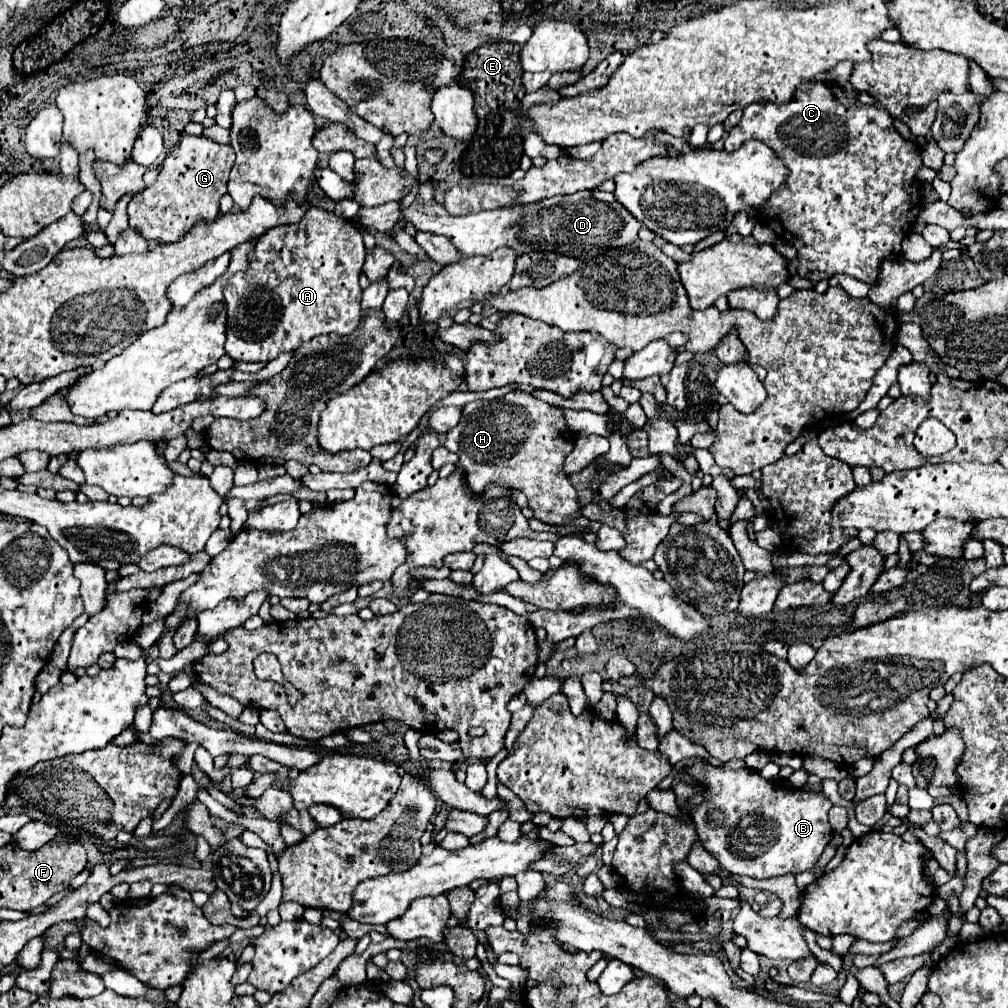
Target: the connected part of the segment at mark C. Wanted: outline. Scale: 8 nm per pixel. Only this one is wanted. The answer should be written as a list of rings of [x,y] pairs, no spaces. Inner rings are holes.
[[[802,83],[794,99],[786,105],[748,105],[742,121],[728,133],[724,151],[732,153],[748,139],[764,141],[790,169],[788,181],[774,191],[758,219],[772,229],[774,219],[780,221],[782,237],[798,249],[800,277],[818,283],[836,273],[846,273],[864,283],[874,283],[882,261],[900,257],[900,243],[912,231],[924,205],[922,183],[916,177],[922,167],[922,157],[920,147],[894,129],[894,119],[880,101],[872,105],[838,105],[826,83]]]

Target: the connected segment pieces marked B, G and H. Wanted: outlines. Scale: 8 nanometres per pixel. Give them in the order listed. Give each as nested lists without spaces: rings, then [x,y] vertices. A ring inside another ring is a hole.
[[[696,763],[696,765],[690,765],[688,771],[694,775],[694,779],[698,779],[702,785],[704,785],[704,803],[698,805],[698,807],[692,807],[692,819],[694,819],[694,825],[698,829],[698,835],[700,835],[700,843],[702,847],[720,861],[720,865],[730,871],[730,873],[736,873],[736,875],[748,875],[748,877],[754,877],[754,879],[770,879],[770,877],[778,877],[778,875],[784,875],[784,873],[802,873],[802,871],[816,871],[818,875],[822,875],[820,869],[816,869],[816,859],[822,855],[824,847],[830,843],[832,839],[832,827],[828,823],[828,811],[832,807],[832,803],[820,793],[820,791],[800,791],[800,789],[784,789],[780,787],[778,783],[770,783],[770,781],[764,781],[756,771],[752,769],[736,769],[736,771],[722,771],[718,767],[712,767],[712,765],[704,765],[704,763]]]
[[[184,135],[164,159],[156,183],[134,195],[128,203],[130,227],[156,245],[180,241],[198,221],[214,221],[220,215],[220,197],[228,193],[228,173],[234,163],[230,145],[218,145],[208,137]]]
[[[510,391],[504,397],[496,399],[478,399],[464,405],[460,423],[450,429],[444,437],[444,447],[460,455],[460,463],[466,471],[466,483],[474,493],[482,493],[490,483],[500,487],[518,487],[528,497],[528,507],[534,511],[534,517],[546,525],[566,525],[582,517],[576,489],[570,481],[570,475],[562,473],[564,459],[572,453],[576,433],[570,431],[564,419],[564,411],[556,405],[550,405],[542,399],[536,399],[526,391]]]

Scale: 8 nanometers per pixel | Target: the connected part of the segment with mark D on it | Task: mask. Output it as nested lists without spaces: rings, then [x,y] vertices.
[[[422,183],[416,201],[406,211],[400,211],[398,203],[386,203],[386,205],[372,207],[372,209],[362,207],[360,223],[368,225],[380,233],[388,233],[400,219],[404,219],[404,221],[414,223],[418,231],[428,231],[434,235],[448,237],[464,257],[490,255],[498,247],[510,247],[518,255],[532,253],[532,251],[554,251],[554,253],[562,253],[562,255],[568,255],[568,257],[574,257],[580,261],[588,261],[590,257],[596,257],[598,253],[606,253],[606,249],[624,247],[624,245],[634,243],[638,239],[638,231],[642,227],[642,221],[638,221],[628,209],[624,209],[624,205],[618,205],[618,201],[612,193],[598,191],[598,189],[578,191],[574,195],[556,195],[556,197],[548,197],[548,199],[542,199],[542,201],[536,201],[530,205],[514,205],[514,207],[502,207],[502,209],[492,209],[492,211],[480,211],[480,213],[466,215],[466,217],[450,217],[446,213],[446,209],[434,201],[432,191],[434,191],[432,185]]]

